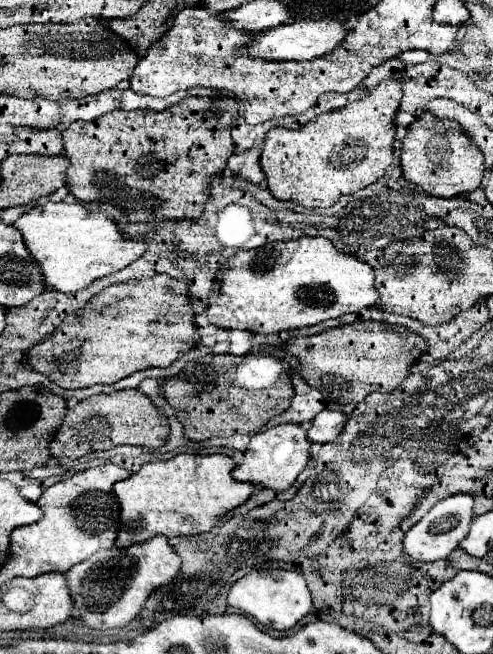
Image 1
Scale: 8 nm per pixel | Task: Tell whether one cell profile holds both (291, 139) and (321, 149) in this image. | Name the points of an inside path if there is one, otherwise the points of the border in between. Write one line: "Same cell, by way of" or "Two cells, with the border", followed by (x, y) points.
Same cell, by way of (303, 148)

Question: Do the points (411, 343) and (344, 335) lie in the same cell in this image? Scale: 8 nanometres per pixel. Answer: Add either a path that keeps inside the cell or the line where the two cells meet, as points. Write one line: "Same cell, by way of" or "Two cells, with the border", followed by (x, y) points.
Same cell, by way of (378, 339)

